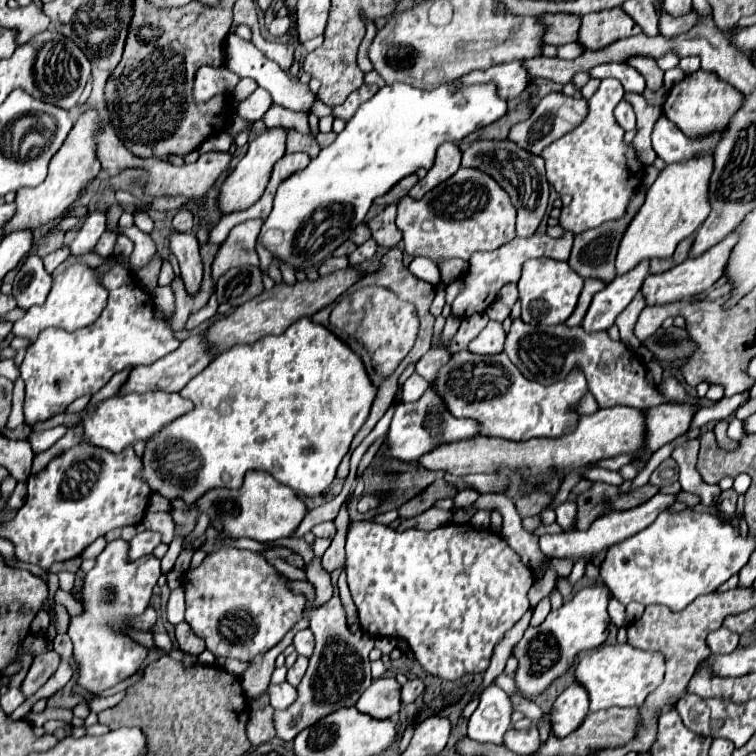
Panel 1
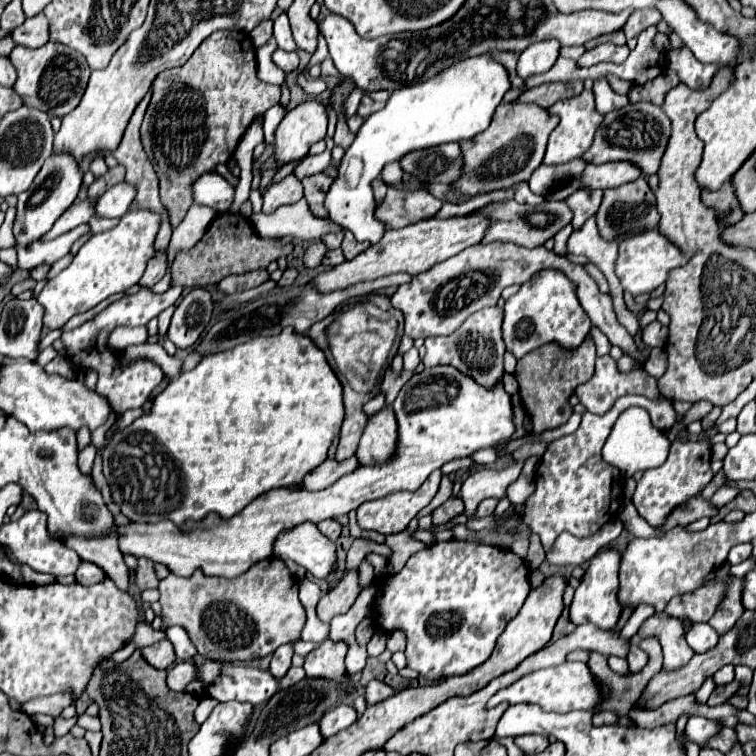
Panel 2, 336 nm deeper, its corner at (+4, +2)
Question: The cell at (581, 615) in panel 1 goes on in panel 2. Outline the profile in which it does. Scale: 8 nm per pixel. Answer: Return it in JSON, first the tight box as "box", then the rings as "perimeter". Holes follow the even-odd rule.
{"box":[571,547,621,629],"perimeter":[[[605,547],[603,551],[599,551],[593,559],[591,565],[581,581],[581,585],[575,591],[575,599],[571,605],[571,621],[575,625],[585,625],[585,623],[593,623],[601,629],[613,629],[621,617],[621,603],[617,603],[617,587],[619,587],[619,579],[617,579],[617,571],[619,571],[619,561],[621,561],[621,553],[615,547]]]}

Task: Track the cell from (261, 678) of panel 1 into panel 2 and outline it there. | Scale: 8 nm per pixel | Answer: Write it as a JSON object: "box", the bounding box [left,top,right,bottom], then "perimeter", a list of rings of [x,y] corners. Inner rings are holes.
{"box":[319,569,361,623],"perimeter":[[[353,569],[337,585],[337,589],[333,589],[331,593],[321,597],[321,601],[319,601],[319,619],[329,623],[335,615],[347,613],[351,609],[351,605],[355,603],[359,593],[361,593],[359,575],[357,575],[357,569]]]}

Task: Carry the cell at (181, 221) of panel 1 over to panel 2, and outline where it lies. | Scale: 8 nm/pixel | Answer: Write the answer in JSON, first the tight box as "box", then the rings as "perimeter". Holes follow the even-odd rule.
{"box":[139,253,167,287],"perimeter":[[[157,253],[157,255],[147,263],[147,269],[145,269],[139,285],[141,285],[141,287],[153,287],[153,285],[165,275],[165,267],[167,267],[167,255]]]}

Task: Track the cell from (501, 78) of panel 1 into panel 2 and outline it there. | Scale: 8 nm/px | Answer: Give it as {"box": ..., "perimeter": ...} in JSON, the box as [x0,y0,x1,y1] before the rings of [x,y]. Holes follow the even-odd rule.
{"box":[517,39,561,79],"perimeter":[[[555,39],[529,45],[519,57],[517,73],[525,79],[529,75],[549,71],[549,67],[553,67],[553,63],[559,57],[559,49],[561,49],[561,45]]]}

